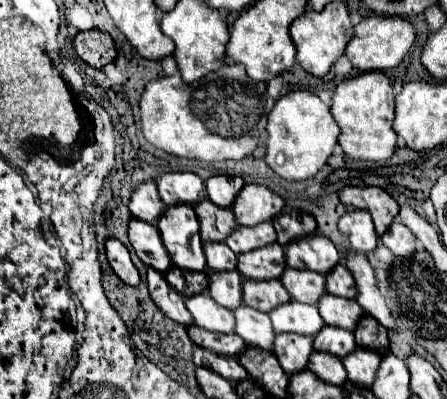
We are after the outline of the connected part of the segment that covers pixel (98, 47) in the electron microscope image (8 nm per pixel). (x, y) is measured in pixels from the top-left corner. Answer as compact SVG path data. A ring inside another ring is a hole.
M99 30L79 32L73 38L73 48L79 54L79 58L93 68L103 68L117 58L117 48L113 38L107 32Z

